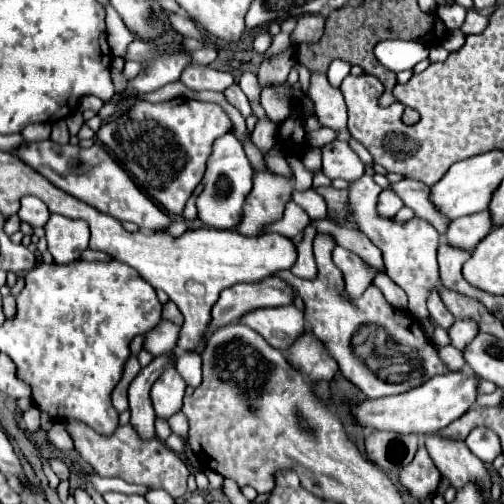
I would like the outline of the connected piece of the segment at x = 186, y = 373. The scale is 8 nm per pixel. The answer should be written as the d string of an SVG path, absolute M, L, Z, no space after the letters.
M183 353L177 359L177 369L181 377L187 381L187 385L191 385L193 389L201 385L203 375L201 375L201 355L199 353Z

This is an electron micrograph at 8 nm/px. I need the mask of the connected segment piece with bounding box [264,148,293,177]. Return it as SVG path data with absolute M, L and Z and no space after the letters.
M272 148L270 151L268 151L264 155L264 159L267 167L274 173L283 175L284 177L293 177L293 172L287 161L276 148Z

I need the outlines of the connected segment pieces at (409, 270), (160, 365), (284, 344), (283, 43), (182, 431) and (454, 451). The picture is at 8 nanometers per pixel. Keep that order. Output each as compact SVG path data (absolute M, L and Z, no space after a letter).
M365 173L357 183L349 187L349 209L355 217L359 229L381 249L385 271L387 275L407 293L409 297L409 311L417 319L425 319L427 311L427 297L431 295L433 287L439 283L439 267L437 267L437 247L439 247L439 233L435 227L419 217L409 221L395 221L389 217L381 217L377 213L377 197L383 189L373 181L369 173Z
M167 355L155 357L141 373L135 377L135 381L129 387L129 409L131 409L131 425L137 431L137 435L143 441L155 439L155 411L151 405L151 385L157 381L161 371L169 365Z
M289 305L289 307L261 307L253 309L239 319L239 323L249 325L257 333L261 333L269 345L287 351L293 345L293 339L305 331L303 313Z
M281 31L279 35L275 35L275 37L273 37L273 45L271 45L271 47L269 47L269 51L265 53L265 57L271 57L271 55L275 55L275 53L285 51L285 49L289 47L289 43L291 43L291 41L289 41L289 35Z
M181 411L169 417L169 425L171 425L173 433L177 433L177 435L181 435L181 437L187 437L187 427L189 427L189 421L187 421L187 417L185 417Z
M437 433L425 435L425 447L429 451L429 457L441 471L441 475L445 479L449 479L449 483L455 489L463 487L469 481L477 481L483 487L487 501L491 501L491 497L489 497L491 477L483 465L483 461L477 459L469 451L469 447L465 445L463 439L441 437Z

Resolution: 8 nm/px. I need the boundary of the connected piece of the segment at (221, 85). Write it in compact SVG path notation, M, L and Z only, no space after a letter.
M187 67L181 75L181 81L191 89L191 91L217 91L223 93L227 87L233 85L233 75L223 73L211 67Z

